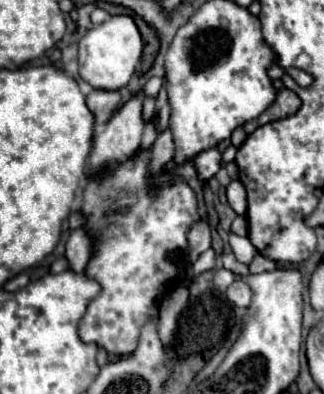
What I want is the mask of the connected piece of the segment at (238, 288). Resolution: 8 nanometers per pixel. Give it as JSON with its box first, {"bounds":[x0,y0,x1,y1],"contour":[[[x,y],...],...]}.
{"bounds":[225,281,251,307],"contour":[[[233,281],[227,287],[225,295],[237,307],[249,307],[249,303],[251,303],[251,287],[247,287],[247,283],[243,283],[243,281]]]}

